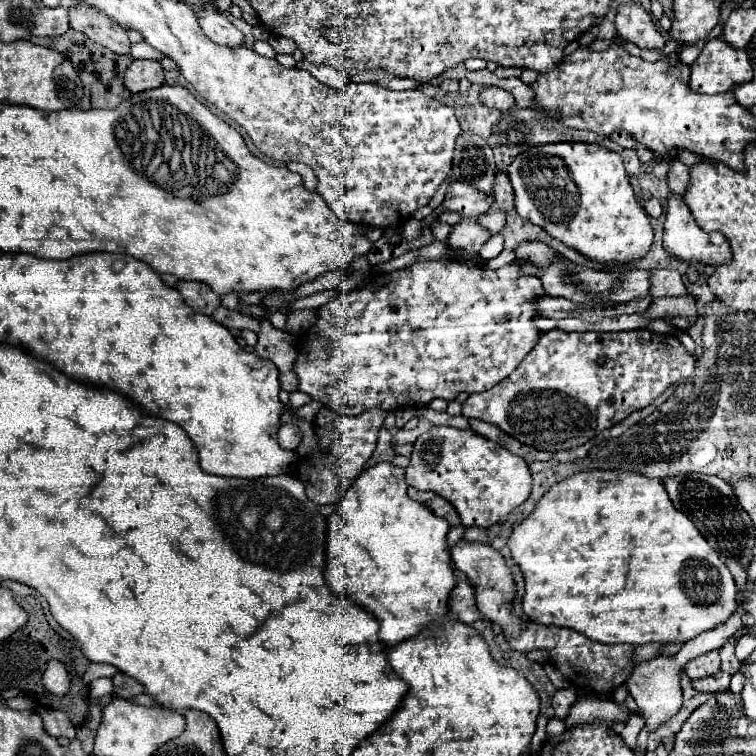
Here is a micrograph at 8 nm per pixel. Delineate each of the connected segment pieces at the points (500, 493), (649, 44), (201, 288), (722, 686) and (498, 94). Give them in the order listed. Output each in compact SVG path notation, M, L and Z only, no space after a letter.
M432 426L414 442L406 484L418 490L434 490L446 498L456 508L462 526L488 528L528 498L532 478L528 464L500 444L472 430Z
M618 2L614 24L620 38L634 42L640 48L664 48L666 40L656 32L656 24L638 2Z
M178 282L184 302L200 314L212 314L220 306L220 296L202 282Z
M722 670L716 672L714 676L708 676L702 680L692 680L692 686L698 692L722 692L722 690L728 690L728 684L730 684L730 674L726 674Z
M486 86L482 92L480 92L480 100L484 106L488 108L496 108L496 110L510 110L516 106L514 102L514 96L498 86Z

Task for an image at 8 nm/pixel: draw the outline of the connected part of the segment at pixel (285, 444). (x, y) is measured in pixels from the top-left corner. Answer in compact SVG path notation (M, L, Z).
M284 424L284 426L280 426L280 430L278 430L278 444L284 448L284 450L296 450L298 448L298 444L300 444L300 438L302 438L302 434L298 432L298 428L296 426L292 426L292 424Z

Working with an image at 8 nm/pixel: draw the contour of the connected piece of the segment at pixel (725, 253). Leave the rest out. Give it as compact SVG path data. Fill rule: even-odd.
M670 192L668 204L666 204L666 222L664 222L664 250L686 262L686 264L710 264L710 266L724 266L734 260L730 242L722 236L722 232L704 232L696 222L688 206L684 204L680 194Z

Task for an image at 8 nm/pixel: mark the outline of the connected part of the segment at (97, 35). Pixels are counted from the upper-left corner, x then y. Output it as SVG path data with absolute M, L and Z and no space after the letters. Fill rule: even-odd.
M76 4L70 8L70 28L86 34L90 40L116 54L130 54L128 32L86 4Z

